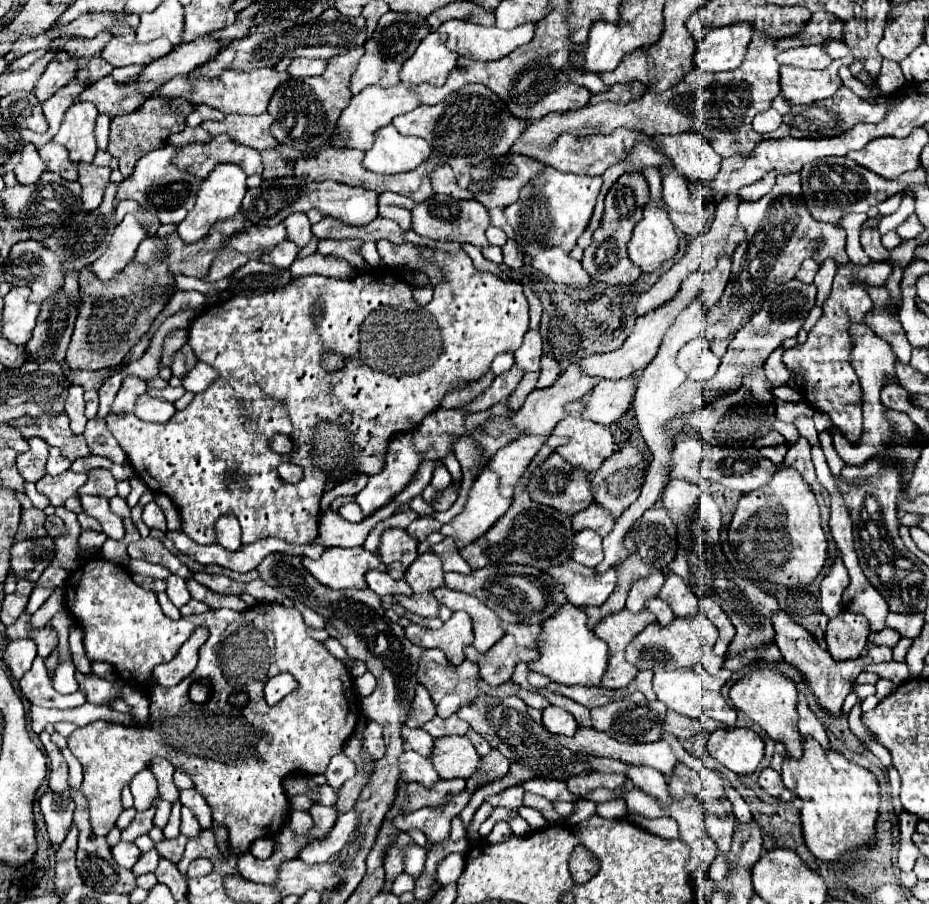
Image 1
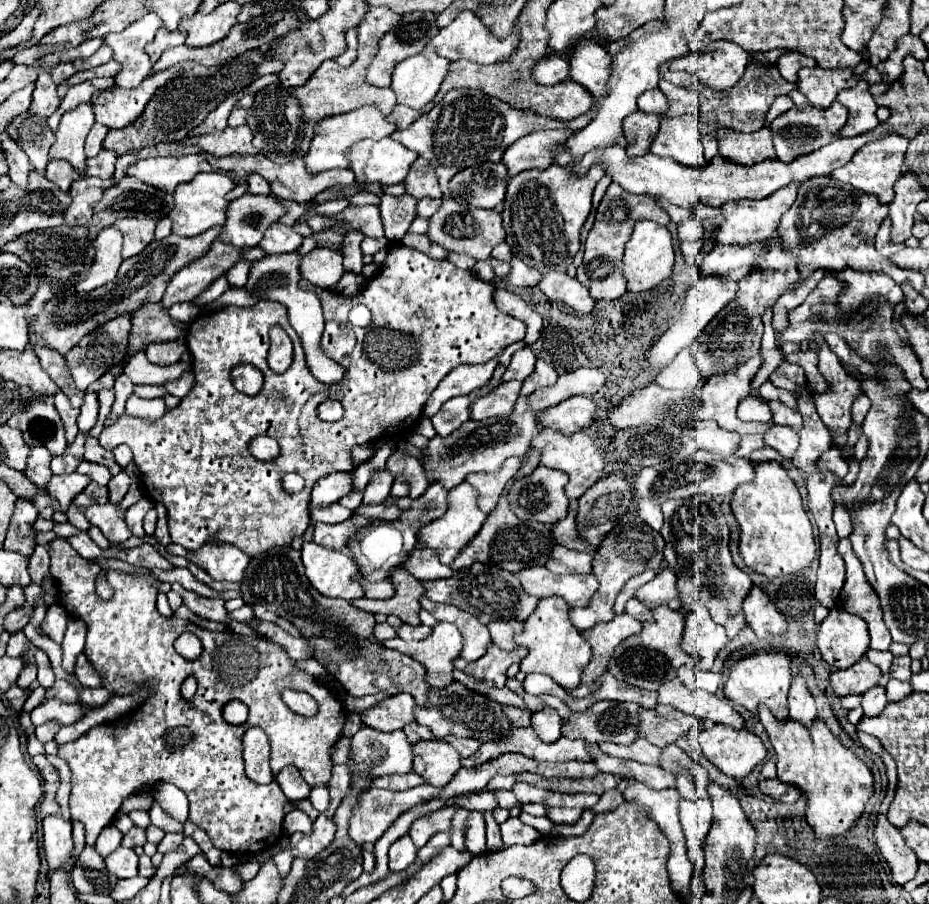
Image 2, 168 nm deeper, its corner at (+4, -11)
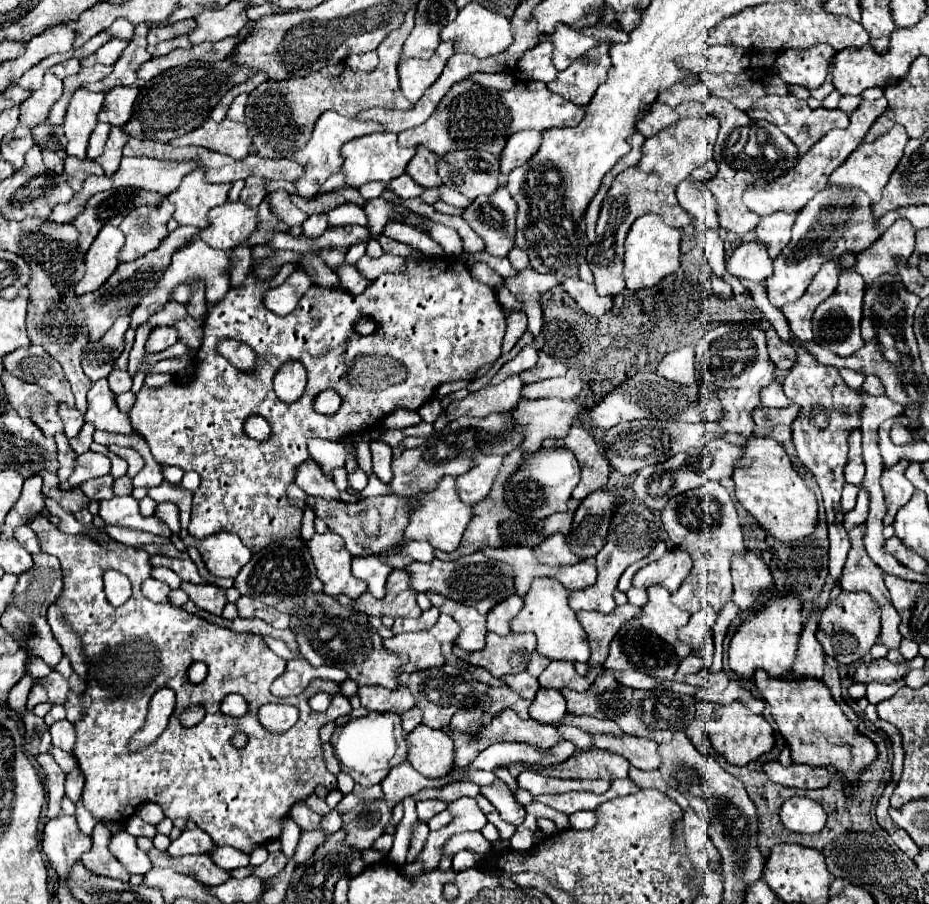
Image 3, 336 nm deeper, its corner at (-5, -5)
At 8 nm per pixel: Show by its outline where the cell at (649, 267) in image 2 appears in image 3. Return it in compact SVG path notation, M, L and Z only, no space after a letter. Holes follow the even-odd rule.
M647 214L631 226L627 240L625 240L625 268L623 276L627 282L627 288L639 290L639 288L651 288L665 276L673 274L681 266L681 232L663 222L659 214Z

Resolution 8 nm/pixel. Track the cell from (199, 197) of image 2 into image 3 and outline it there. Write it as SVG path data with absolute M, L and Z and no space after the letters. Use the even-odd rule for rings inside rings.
M195 168L183 178L181 186L167 196L169 202L175 204L173 218L179 224L207 228L209 210L225 204L229 190L231 184L211 184L205 180L205 170Z

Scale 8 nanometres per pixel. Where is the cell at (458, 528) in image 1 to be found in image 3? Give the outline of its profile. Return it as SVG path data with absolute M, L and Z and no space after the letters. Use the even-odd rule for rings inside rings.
M447 476L439 482L439 486L435 490L431 490L427 494L419 494L421 502L413 510L411 522L405 530L407 540L427 540L427 542L431 542L433 548L437 548L441 552L453 552L459 546L463 532L473 518L473 506L465 504L459 498L459 492L455 488L455 480L457 480L455 476Z

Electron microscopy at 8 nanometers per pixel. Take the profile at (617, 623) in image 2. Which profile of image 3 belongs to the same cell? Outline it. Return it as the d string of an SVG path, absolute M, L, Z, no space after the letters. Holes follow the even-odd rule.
M623 604L617 606L611 614L599 614L599 612L577 612L577 618L581 626L587 632L589 646L591 646L591 658L587 664L575 664L575 670L581 676L587 676L591 668L603 666L607 654L609 654L609 644L619 632L619 628L629 622L631 618L637 618L641 614L641 608L633 604Z

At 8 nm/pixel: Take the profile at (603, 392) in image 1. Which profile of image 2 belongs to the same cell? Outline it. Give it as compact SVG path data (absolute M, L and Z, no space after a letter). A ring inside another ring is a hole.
M574 396L570 400L562 400L562 404L550 406L538 416L540 428L552 428L566 436L580 432L582 428L594 422L596 404L588 396Z

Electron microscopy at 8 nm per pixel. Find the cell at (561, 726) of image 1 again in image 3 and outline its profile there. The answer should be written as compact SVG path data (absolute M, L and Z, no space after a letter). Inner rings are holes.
M541 688L529 708L529 714L533 720L537 720L541 724L559 726L561 720L565 718L565 702L563 702L561 692Z

